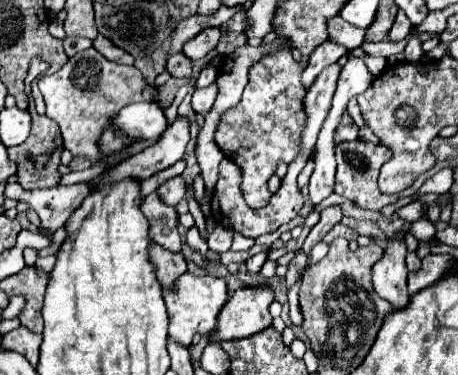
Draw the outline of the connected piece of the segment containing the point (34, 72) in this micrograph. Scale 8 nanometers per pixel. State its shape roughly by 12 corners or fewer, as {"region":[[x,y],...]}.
{"region":[[32,58],[26,91],[31,96],[32,82],[40,78],[48,70],[48,62],[42,58]]}

